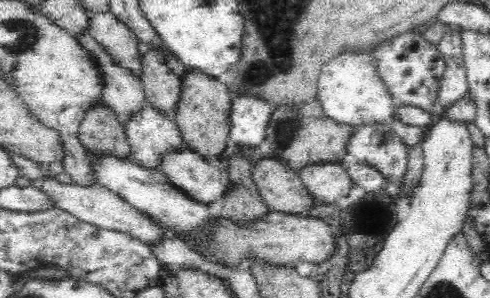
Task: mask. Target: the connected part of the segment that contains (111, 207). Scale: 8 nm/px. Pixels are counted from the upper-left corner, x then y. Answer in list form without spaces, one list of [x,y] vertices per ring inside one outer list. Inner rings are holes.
[[[38,178],[31,181],[31,186],[50,194],[50,198],[54,198],[54,202],[56,202],[56,207],[74,214],[74,217],[77,217],[80,221],[97,225],[100,229],[127,233],[148,247],[162,244],[167,235],[154,220],[150,220],[148,216],[145,216],[127,201],[120,198],[119,195],[99,183],[82,187],[72,183],[63,184],[50,178]]]

